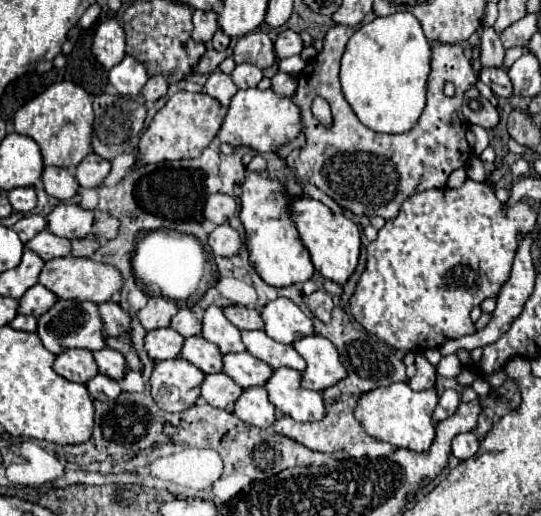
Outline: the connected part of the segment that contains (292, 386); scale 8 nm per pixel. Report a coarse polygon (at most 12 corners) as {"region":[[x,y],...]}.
{"region":[[273,369],[265,389],[295,421],[323,419],[323,395],[299,385],[299,371]]}

